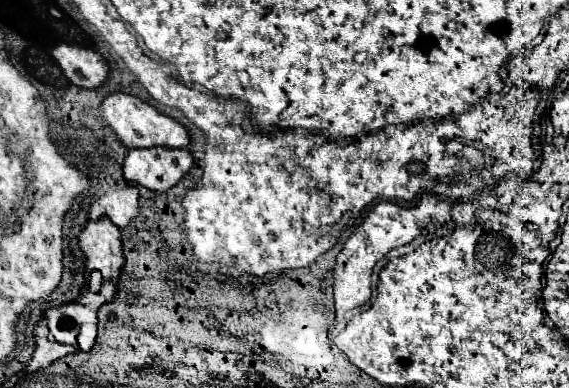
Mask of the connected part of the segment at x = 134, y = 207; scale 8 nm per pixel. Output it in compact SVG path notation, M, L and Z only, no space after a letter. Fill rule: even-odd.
M126 186L122 190L112 190L106 192L104 196L96 198L94 204L90 206L88 218L96 220L100 216L110 218L118 228L128 226L130 218L138 214L138 188L136 186Z

